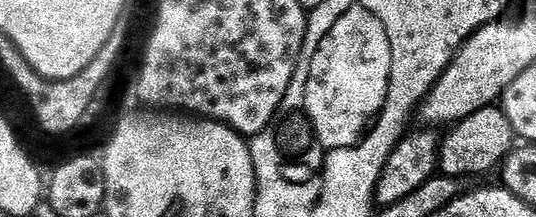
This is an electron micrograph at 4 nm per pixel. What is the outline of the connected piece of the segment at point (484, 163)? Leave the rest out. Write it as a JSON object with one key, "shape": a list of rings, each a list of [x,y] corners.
{"shape":[[[497,105],[480,108],[480,112],[472,112],[472,116],[453,123],[445,134],[438,148],[438,170],[445,177],[459,180],[465,180],[469,174],[497,171],[503,160],[516,146],[516,135],[512,124],[506,113]]]}

